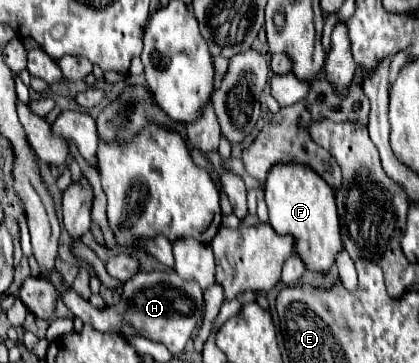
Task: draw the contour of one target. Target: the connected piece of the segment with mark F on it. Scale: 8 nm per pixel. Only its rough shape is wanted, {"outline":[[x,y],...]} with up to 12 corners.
{"outline":[[273,167],[269,223],[311,271],[343,249],[335,191],[311,167]]}

